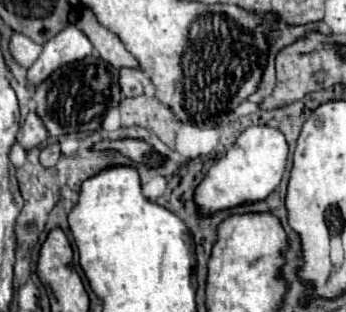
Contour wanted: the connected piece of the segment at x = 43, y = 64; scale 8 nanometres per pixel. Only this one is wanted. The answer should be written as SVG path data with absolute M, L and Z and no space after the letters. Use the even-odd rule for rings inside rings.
M69 25L59 35L55 35L51 41L43 45L43 53L39 59L29 67L29 83L39 85L45 81L57 67L79 61L93 53L93 43L87 39L87 35L77 29L75 25Z

